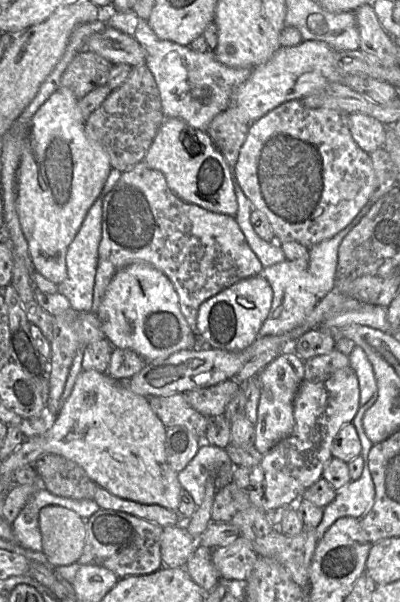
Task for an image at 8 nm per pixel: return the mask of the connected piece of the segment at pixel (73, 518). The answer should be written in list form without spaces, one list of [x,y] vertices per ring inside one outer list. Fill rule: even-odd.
[[[57,505],[39,511],[42,552],[51,567],[77,562],[86,538],[86,521],[74,511]]]

